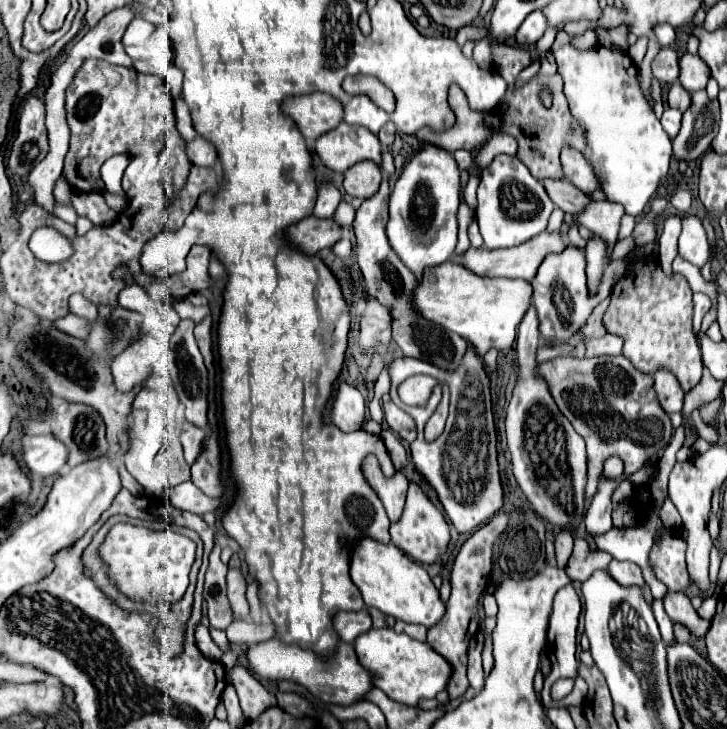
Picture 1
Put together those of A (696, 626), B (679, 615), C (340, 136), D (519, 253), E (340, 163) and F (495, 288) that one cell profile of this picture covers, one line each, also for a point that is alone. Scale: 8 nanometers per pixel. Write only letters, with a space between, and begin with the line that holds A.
A B
C E
D
F

